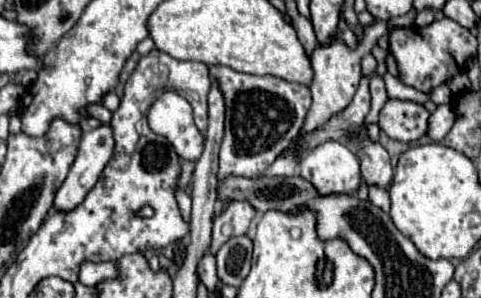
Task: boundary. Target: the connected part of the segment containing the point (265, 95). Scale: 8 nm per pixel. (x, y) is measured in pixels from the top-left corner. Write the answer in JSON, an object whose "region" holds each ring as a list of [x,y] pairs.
{"region":[[[208,66],[208,70],[210,78],[218,84],[226,104],[218,178],[222,182],[230,176],[260,174],[298,136],[312,104],[310,90],[280,78],[242,74],[228,66]]]}

